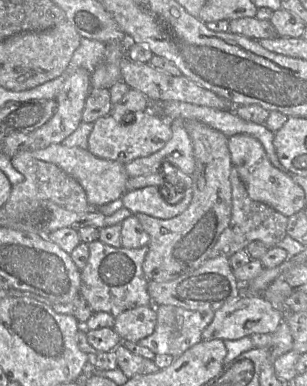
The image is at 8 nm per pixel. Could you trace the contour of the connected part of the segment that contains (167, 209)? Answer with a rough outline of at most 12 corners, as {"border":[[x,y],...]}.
{"border":[[192,184],[178,203],[167,203],[163,188],[150,185],[127,191],[123,206],[133,215],[144,213],[171,219],[189,206]]}

